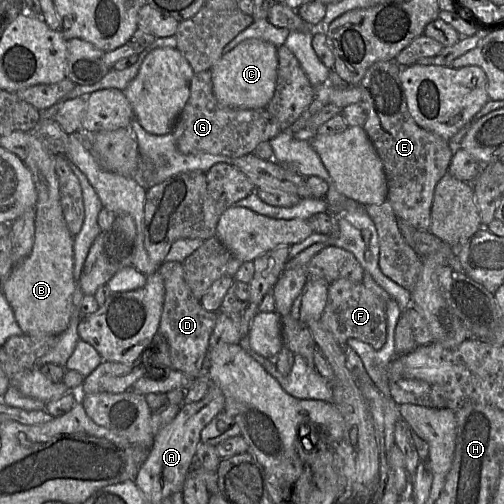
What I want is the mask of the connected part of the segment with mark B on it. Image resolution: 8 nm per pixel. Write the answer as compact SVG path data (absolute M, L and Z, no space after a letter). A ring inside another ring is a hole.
M32 132L26 133L28 133L28 145L24 164L31 172L37 192L34 243L31 253L13 265L1 286L1 291L24 334L60 335L69 325L72 296L75 291L73 236L67 228L60 205L54 157L45 150Z

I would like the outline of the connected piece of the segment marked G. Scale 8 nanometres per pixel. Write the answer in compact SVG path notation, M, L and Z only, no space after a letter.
M203 71L194 73L189 98L171 134L177 149L183 154L209 153L237 158L254 153L257 145L271 140L280 132L277 119L266 108L239 109L221 104L213 93L210 71Z

